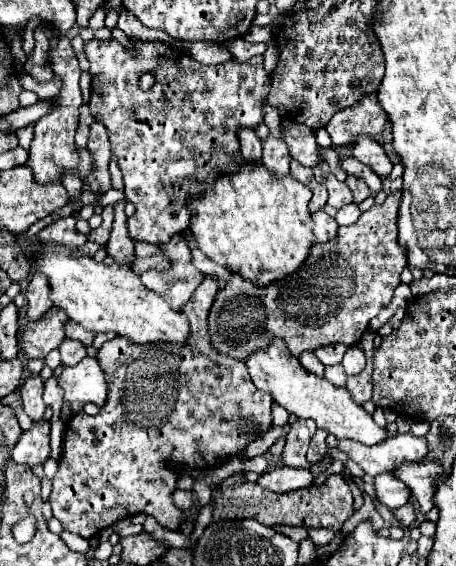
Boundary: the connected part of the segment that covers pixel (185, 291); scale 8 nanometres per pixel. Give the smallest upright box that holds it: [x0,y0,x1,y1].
[142,236,204,310]

